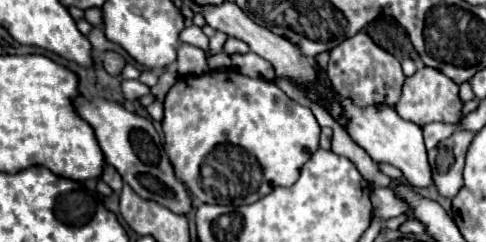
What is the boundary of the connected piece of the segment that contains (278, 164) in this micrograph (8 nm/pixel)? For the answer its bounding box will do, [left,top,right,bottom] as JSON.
[162,69,320,207]

